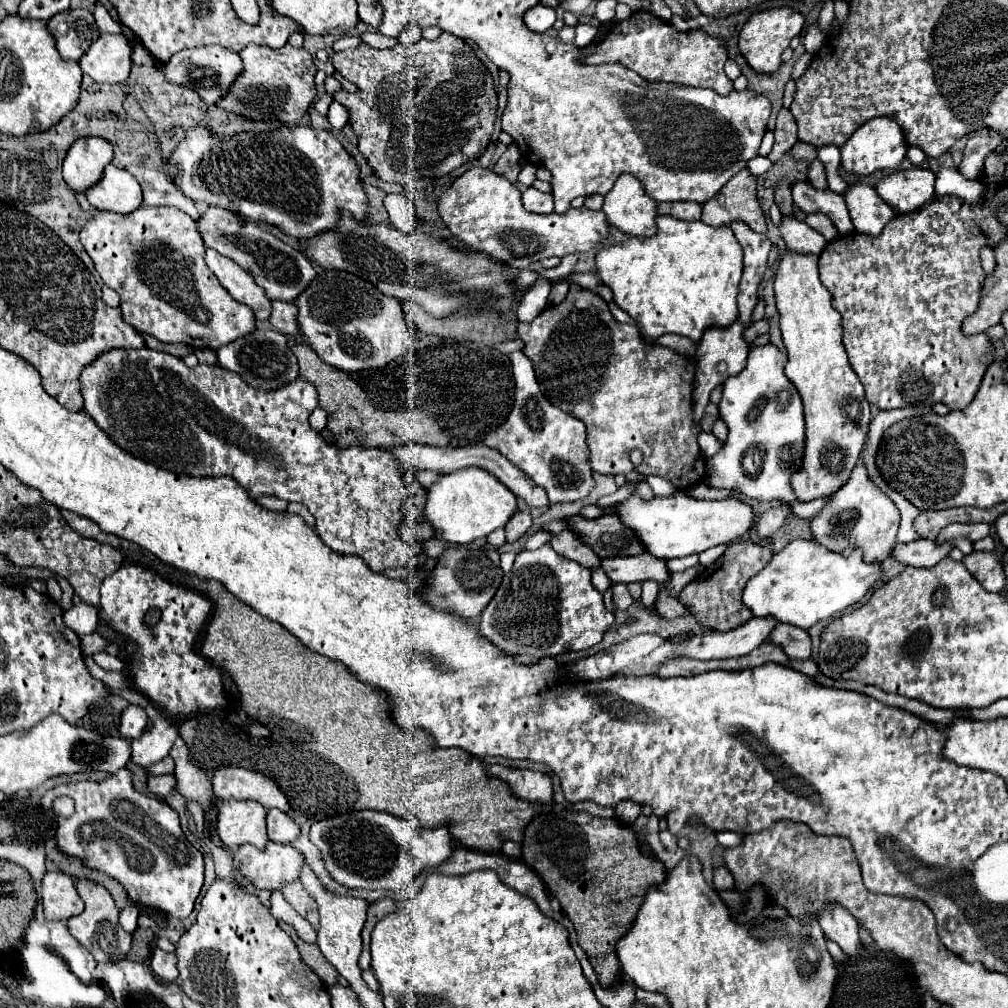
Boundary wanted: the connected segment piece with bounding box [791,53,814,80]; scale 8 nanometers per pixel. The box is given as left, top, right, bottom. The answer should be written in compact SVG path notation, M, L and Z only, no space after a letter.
M805 53L794 65L793 70L792 70L792 79L797 80L799 77L801 77L807 68L809 67L813 55L810 53Z

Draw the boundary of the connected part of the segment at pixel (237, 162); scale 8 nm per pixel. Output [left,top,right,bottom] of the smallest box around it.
[167,123,369,239]

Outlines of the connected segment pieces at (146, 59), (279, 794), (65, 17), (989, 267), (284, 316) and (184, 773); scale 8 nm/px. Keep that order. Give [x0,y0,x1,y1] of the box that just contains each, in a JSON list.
[[131,43,155,67],[213,767,291,813],[47,9,99,61],[980,247,996,275],[269,301,299,337],[171,737,213,809]]

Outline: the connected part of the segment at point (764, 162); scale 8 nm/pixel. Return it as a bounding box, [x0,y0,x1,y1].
[747,157,771,177]

